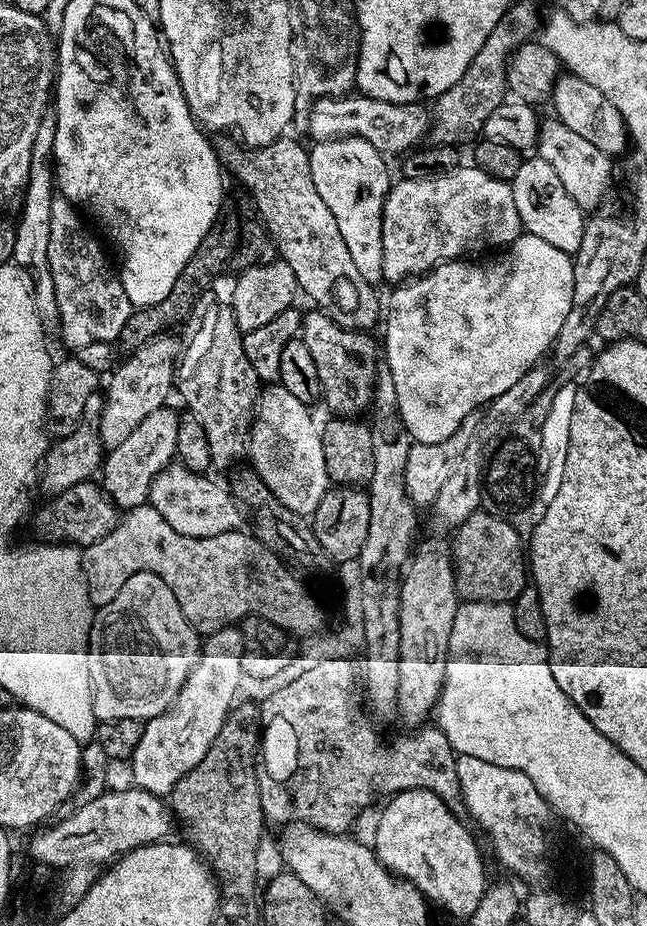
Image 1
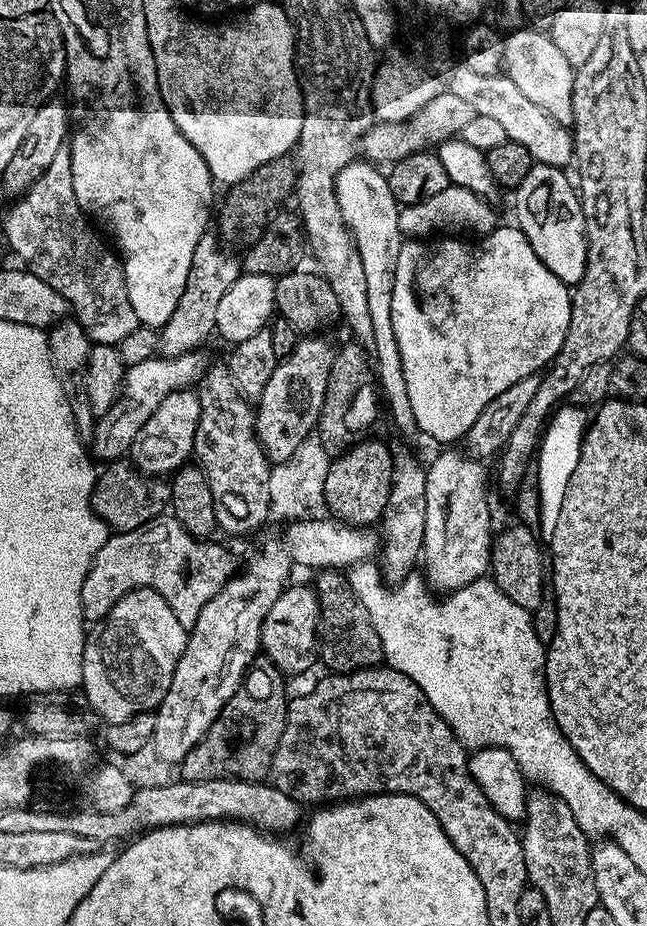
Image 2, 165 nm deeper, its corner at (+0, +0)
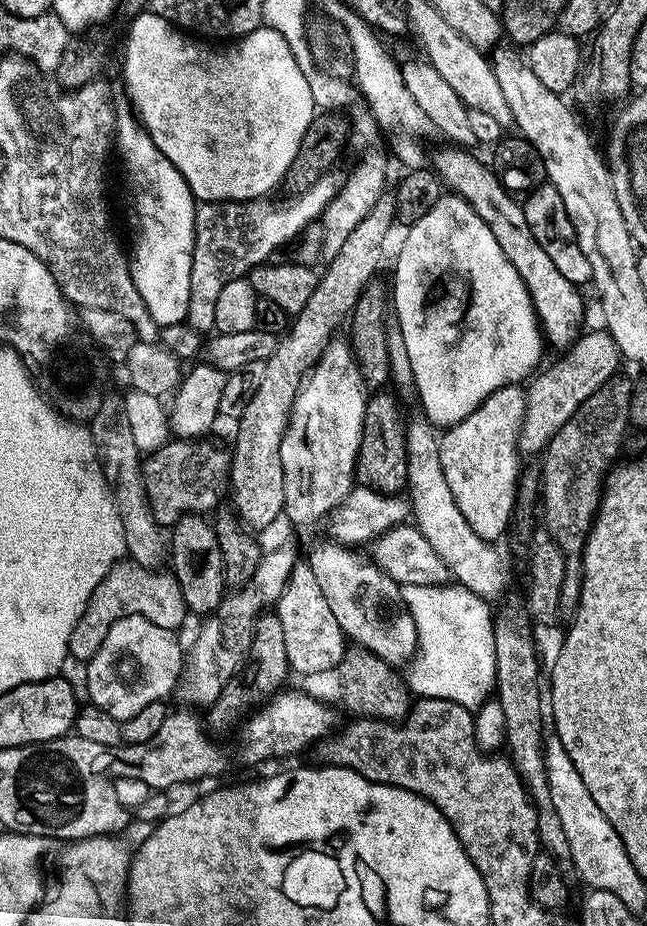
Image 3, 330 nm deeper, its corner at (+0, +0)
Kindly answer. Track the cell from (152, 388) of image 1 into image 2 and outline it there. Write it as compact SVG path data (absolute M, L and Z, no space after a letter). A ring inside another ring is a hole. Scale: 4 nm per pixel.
M206 234L198 238L198 246L194 246L194 258L190 262L190 274L186 274L186 290L182 290L182 298L178 298L178 306L174 306L174 314L164 323L164 327L159 329L160 347L159 355L181 356L187 352L195 352L201 347L200 343L216 332L216 319L218 318L218 302L222 302L222 297L226 295L226 290L234 286L234 282L242 275L242 264L239 259L231 256L233 253L225 248L219 235Z

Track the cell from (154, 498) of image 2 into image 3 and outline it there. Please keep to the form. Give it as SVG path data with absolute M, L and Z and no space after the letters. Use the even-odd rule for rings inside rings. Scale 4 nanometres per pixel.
M172 438L163 444L160 448L153 451L151 455L143 461L142 467L144 469L144 485L146 486L146 494L148 495L148 501L152 507L152 513L154 518L160 523L161 526L172 526L180 516L184 516L188 513L199 513L199 514L208 514L208 511L219 502L220 499L225 499L226 489L230 484L230 473L232 471L232 454L231 451L226 447L223 448L220 444L215 444L214 441L208 440L212 438Z

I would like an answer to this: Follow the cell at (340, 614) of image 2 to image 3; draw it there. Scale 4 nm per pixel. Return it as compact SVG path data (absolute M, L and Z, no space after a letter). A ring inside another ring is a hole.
M348 646L344 649L344 657L336 669L335 675L340 678L340 696L344 704L356 718L369 720L387 720L399 722L407 716L414 703L405 677L400 676L393 665L386 663L378 654L359 646Z

